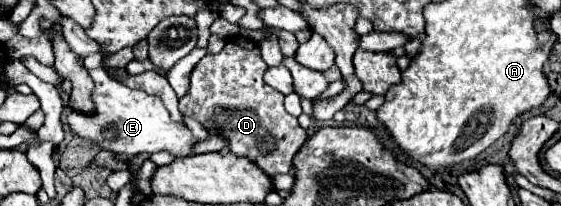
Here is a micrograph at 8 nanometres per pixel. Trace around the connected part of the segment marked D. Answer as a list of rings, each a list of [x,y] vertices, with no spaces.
[[[234,36],[226,40],[226,46],[218,54],[206,54],[190,76],[190,90],[184,98],[180,98],[180,112],[184,116],[196,118],[206,130],[214,130],[216,134],[222,134],[228,140],[228,148],[236,156],[248,156],[254,160],[266,174],[286,174],[292,168],[294,154],[302,148],[306,140],[306,130],[298,124],[298,120],[284,110],[284,94],[270,88],[264,82],[266,62],[260,56],[260,50],[254,42],[242,36]]]

